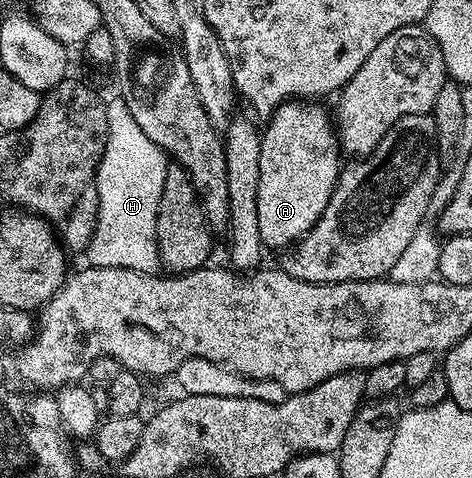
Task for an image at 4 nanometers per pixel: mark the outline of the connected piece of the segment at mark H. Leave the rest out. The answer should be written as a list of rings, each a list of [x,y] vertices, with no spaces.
[[[121,99],[107,101],[107,146],[95,172],[95,190],[99,210],[95,230],[85,250],[94,268],[125,267],[142,273],[160,268],[157,243],[157,207],[169,158],[129,115]]]

